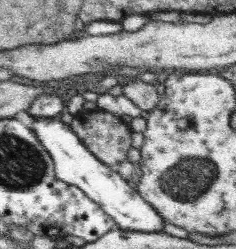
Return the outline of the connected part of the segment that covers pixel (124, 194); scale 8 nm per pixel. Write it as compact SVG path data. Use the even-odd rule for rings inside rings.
M35 118L32 126L44 146L52 153L56 161L56 170L61 181L78 185L84 189L89 197L92 197L99 205L102 205L111 217L118 221L118 225L124 230L142 232L163 232L167 221L164 214L156 209L152 202L144 198L144 194L131 187L129 180L123 179L116 167L107 165L93 153L92 148L85 145L80 134L59 118Z

